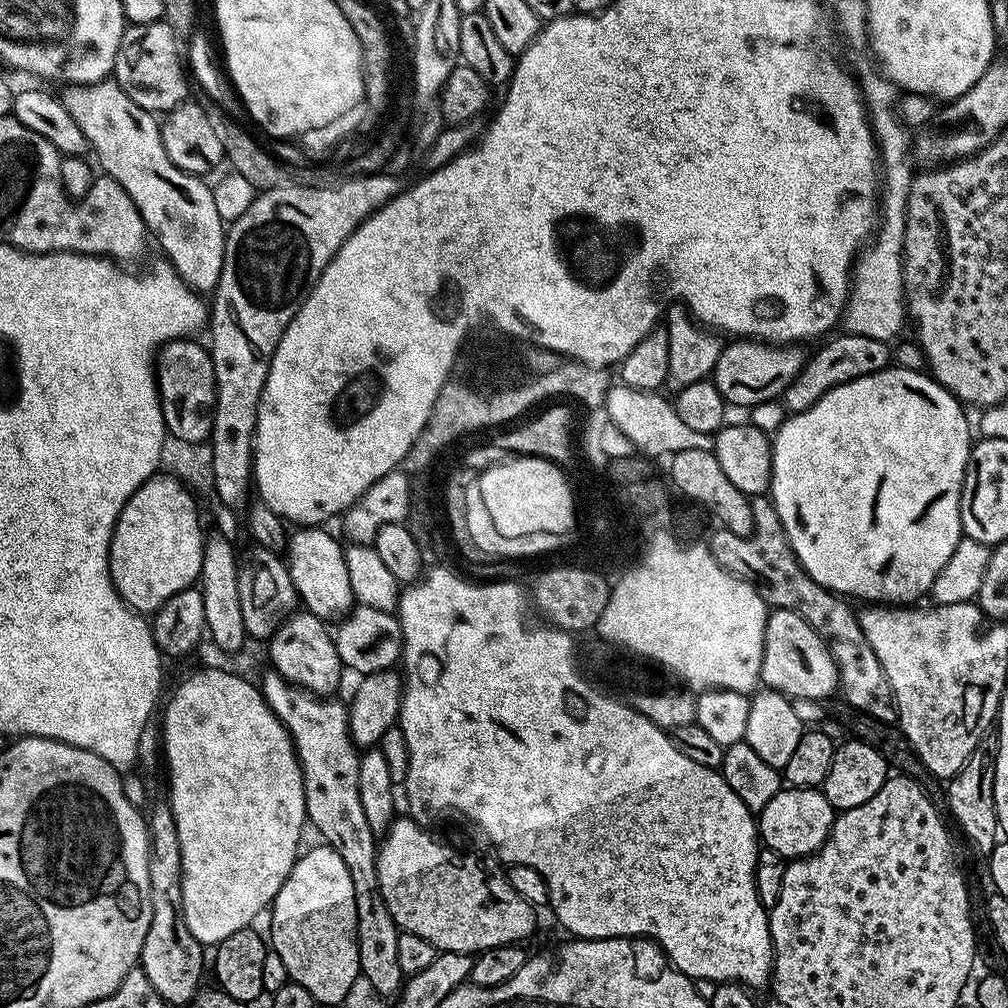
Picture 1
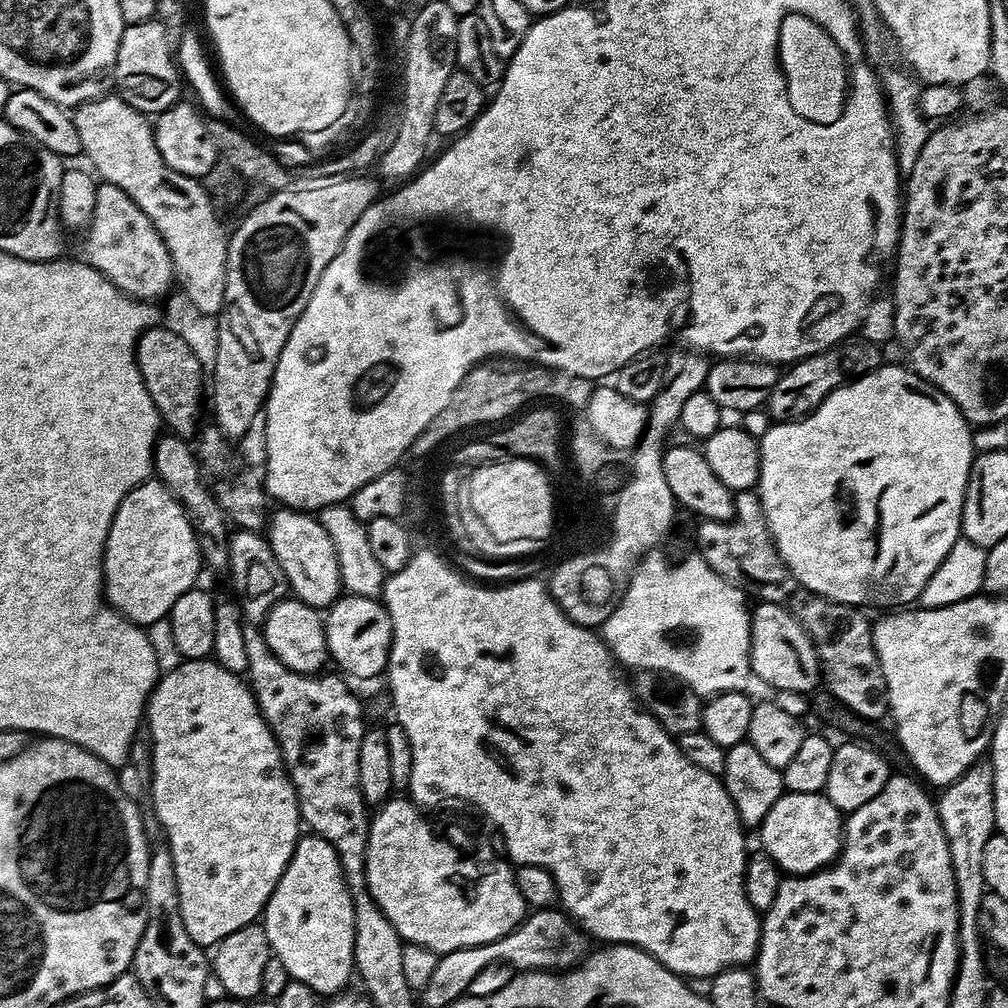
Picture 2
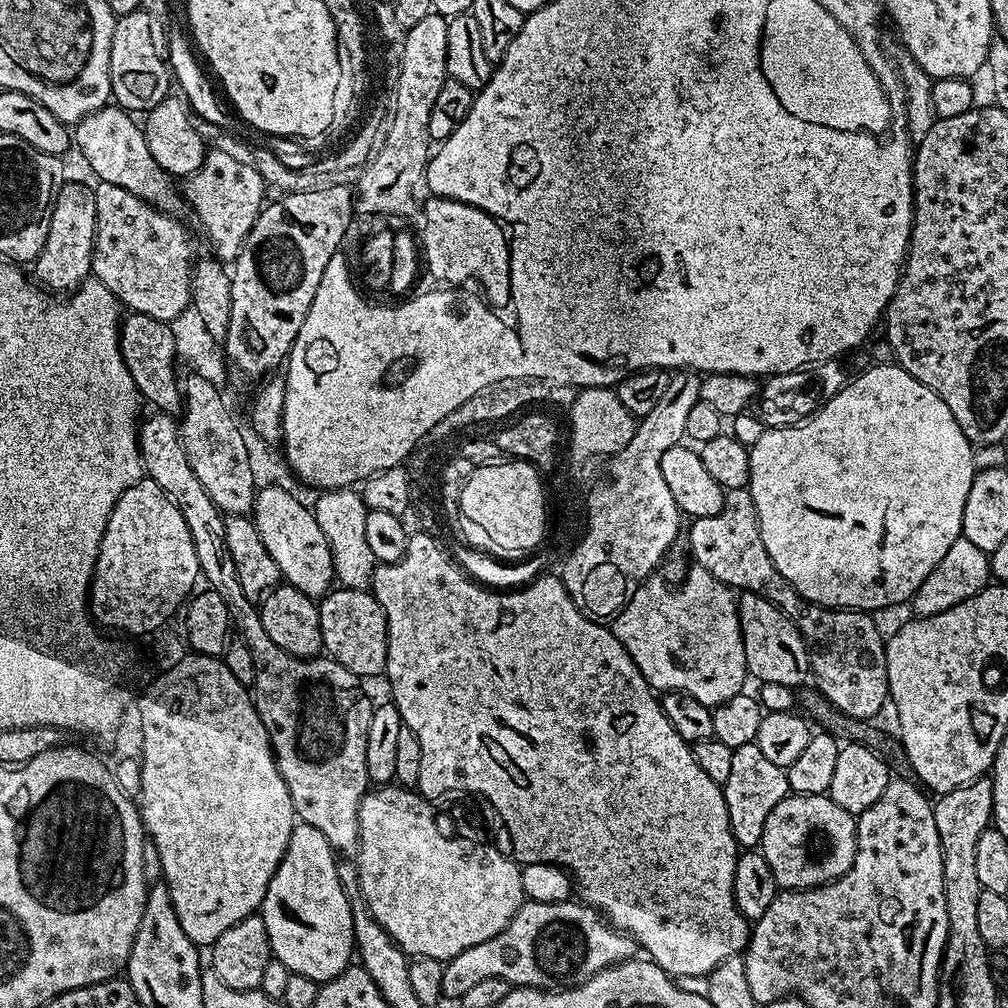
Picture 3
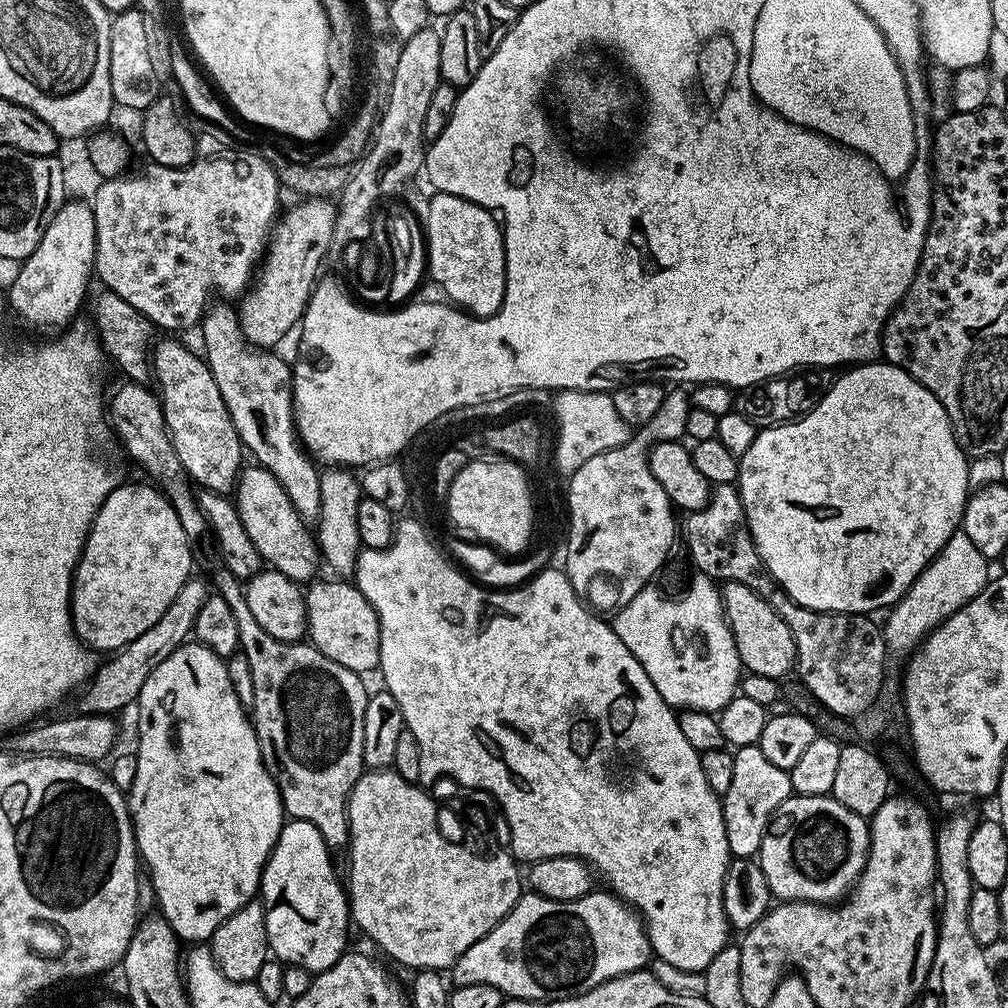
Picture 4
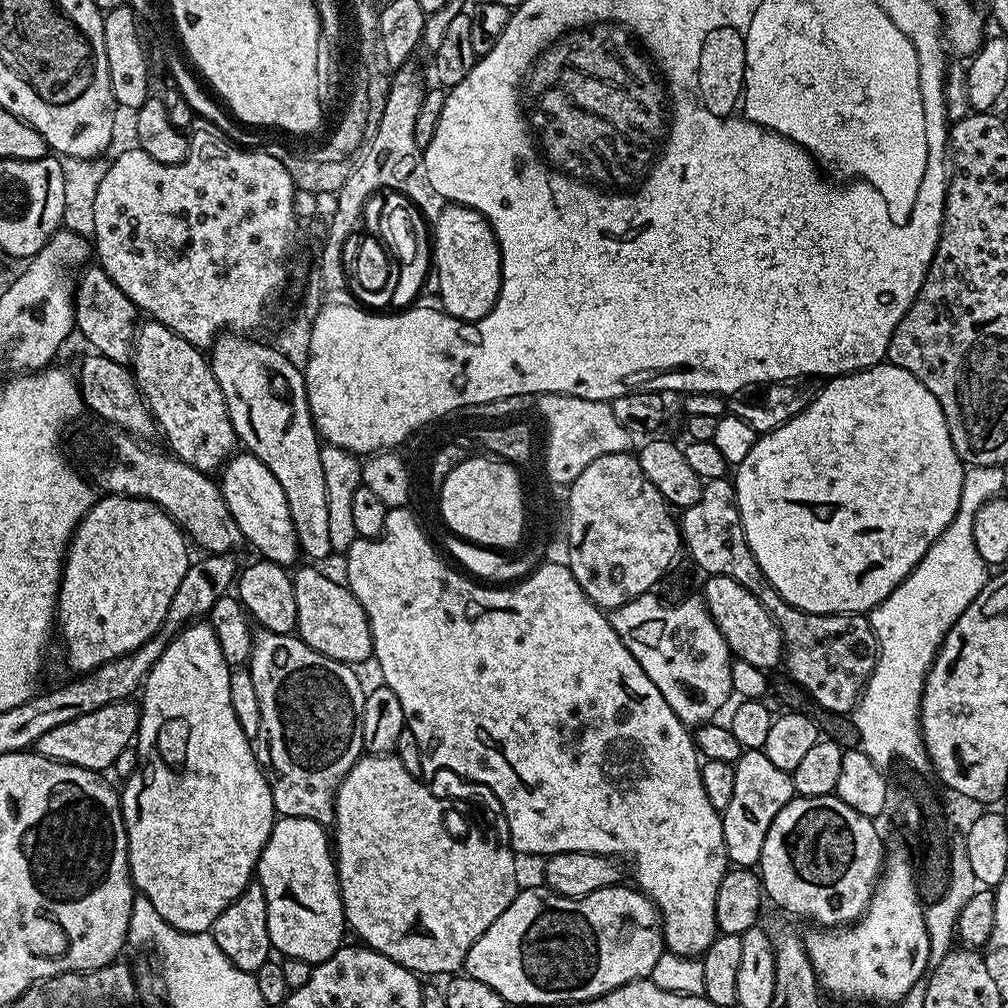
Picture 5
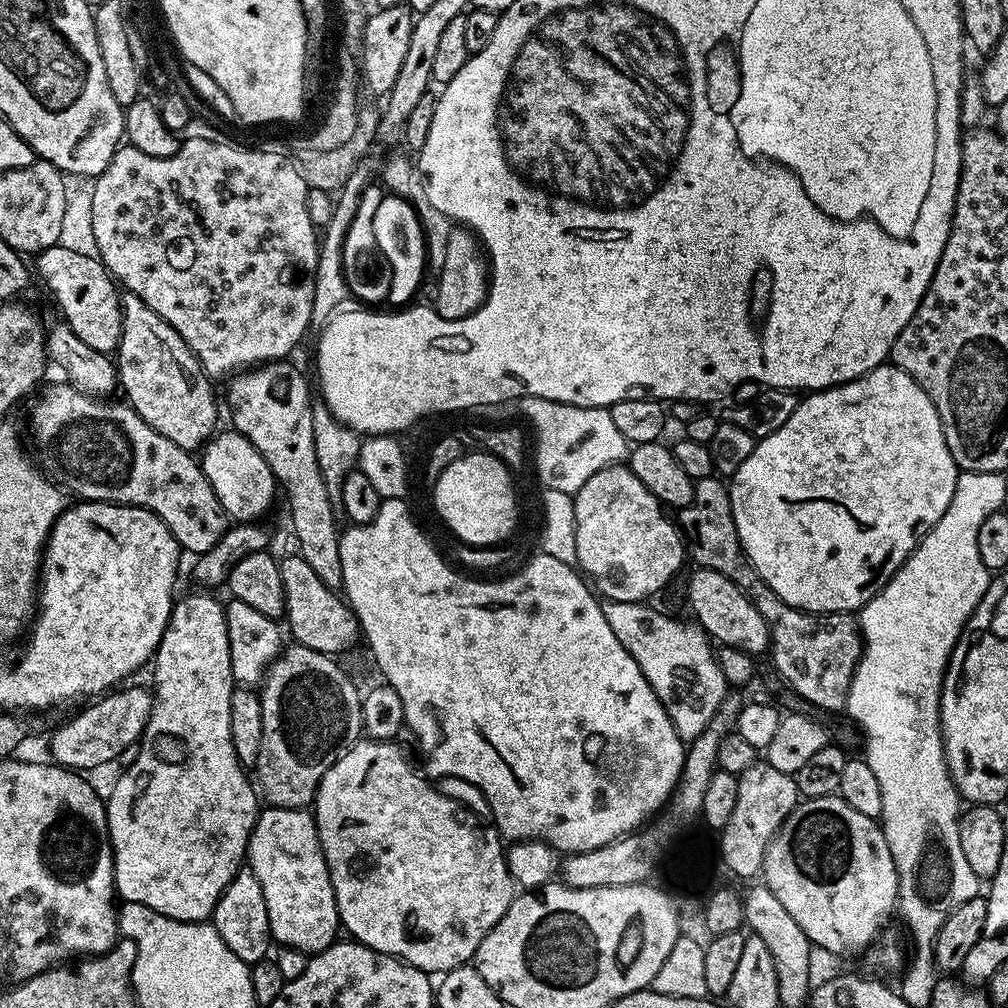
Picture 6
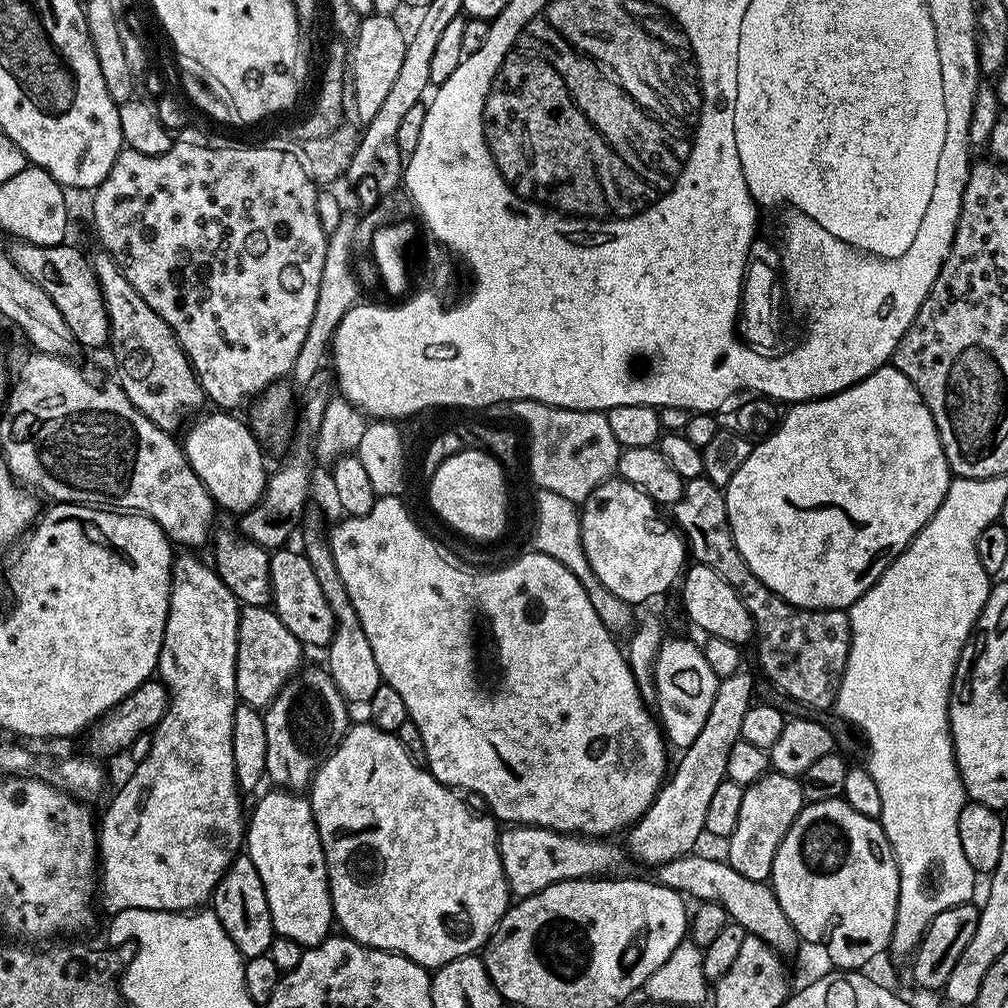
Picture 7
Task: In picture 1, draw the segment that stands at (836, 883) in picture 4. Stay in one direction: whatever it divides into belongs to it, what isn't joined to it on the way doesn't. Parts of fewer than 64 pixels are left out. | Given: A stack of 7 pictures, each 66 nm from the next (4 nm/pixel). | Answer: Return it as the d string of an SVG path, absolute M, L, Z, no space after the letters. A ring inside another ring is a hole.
M781 787L770 802L758 814L758 836L763 847L774 850L785 861L791 862L801 856L809 856L826 842L832 829L834 809L820 788Z

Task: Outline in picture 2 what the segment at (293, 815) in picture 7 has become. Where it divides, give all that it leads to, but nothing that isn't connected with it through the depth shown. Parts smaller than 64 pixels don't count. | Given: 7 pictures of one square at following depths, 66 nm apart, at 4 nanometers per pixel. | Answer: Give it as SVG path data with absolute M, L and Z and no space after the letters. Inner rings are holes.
M315 834L301 835L278 886L274 886L274 894L270 894L262 913L262 923L268 945L272 947L272 955L280 959L282 966L286 966L291 979L306 982L310 990L324 998L331 998L349 987L348 979L353 979L356 966L354 906L344 881L344 871L340 869L340 859L330 842Z

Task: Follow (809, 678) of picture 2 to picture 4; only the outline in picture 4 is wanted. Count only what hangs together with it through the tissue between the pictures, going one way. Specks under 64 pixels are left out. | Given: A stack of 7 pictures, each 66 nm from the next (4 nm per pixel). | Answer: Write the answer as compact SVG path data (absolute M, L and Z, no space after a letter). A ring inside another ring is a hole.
M730 580L723 585L722 595L724 617L734 634L741 665L748 672L766 674L766 678L780 680L787 677L796 667L796 647L794 634L790 634L790 626L786 626L784 619L761 596L754 594L750 586L742 586Z

